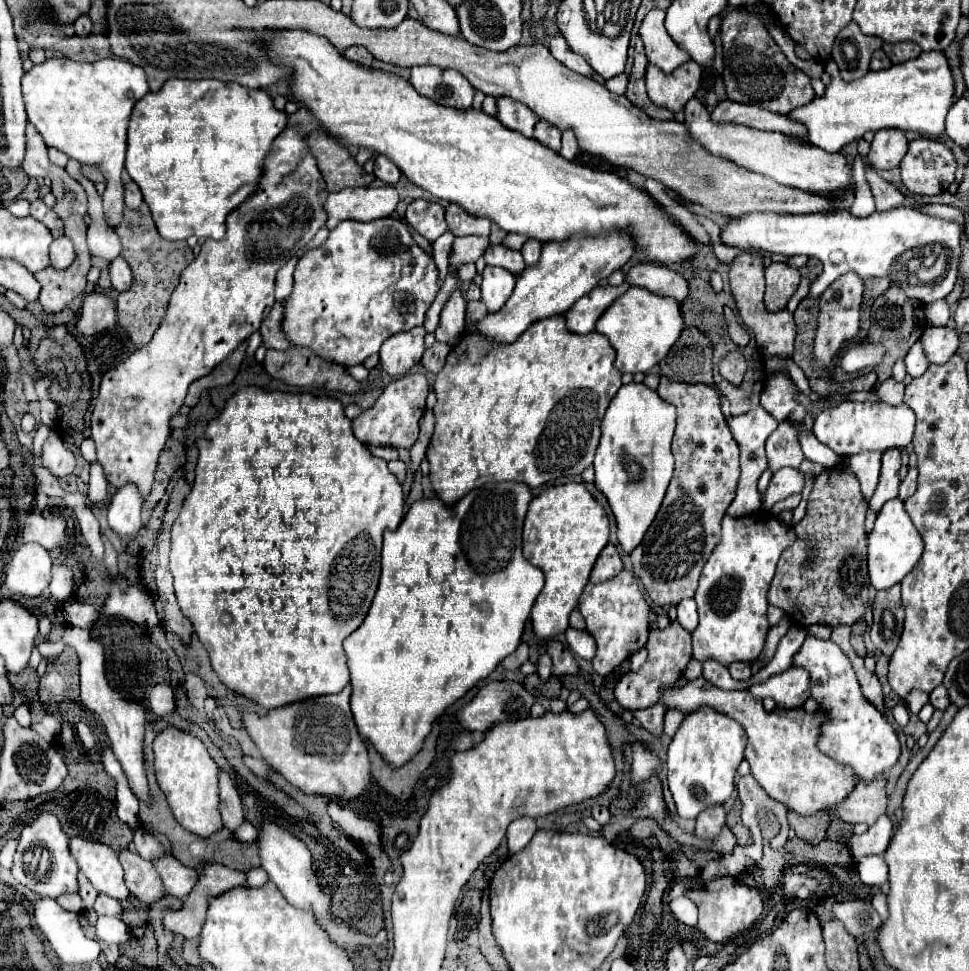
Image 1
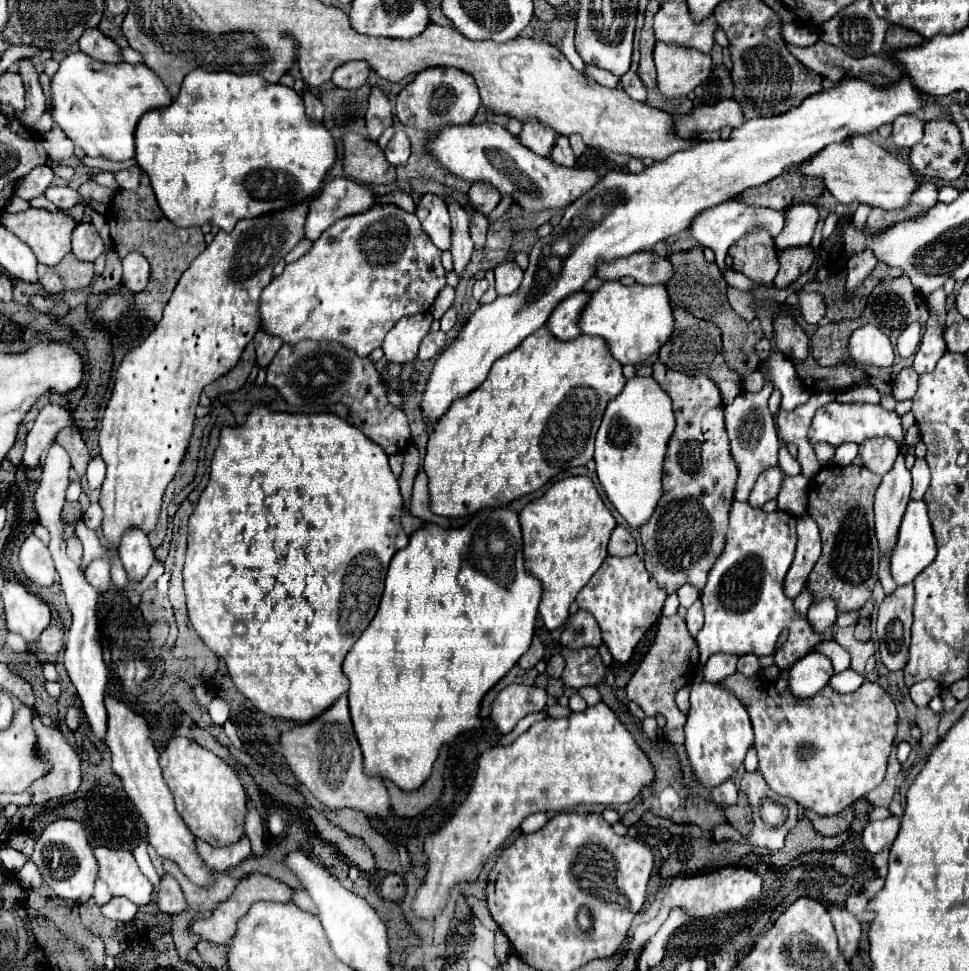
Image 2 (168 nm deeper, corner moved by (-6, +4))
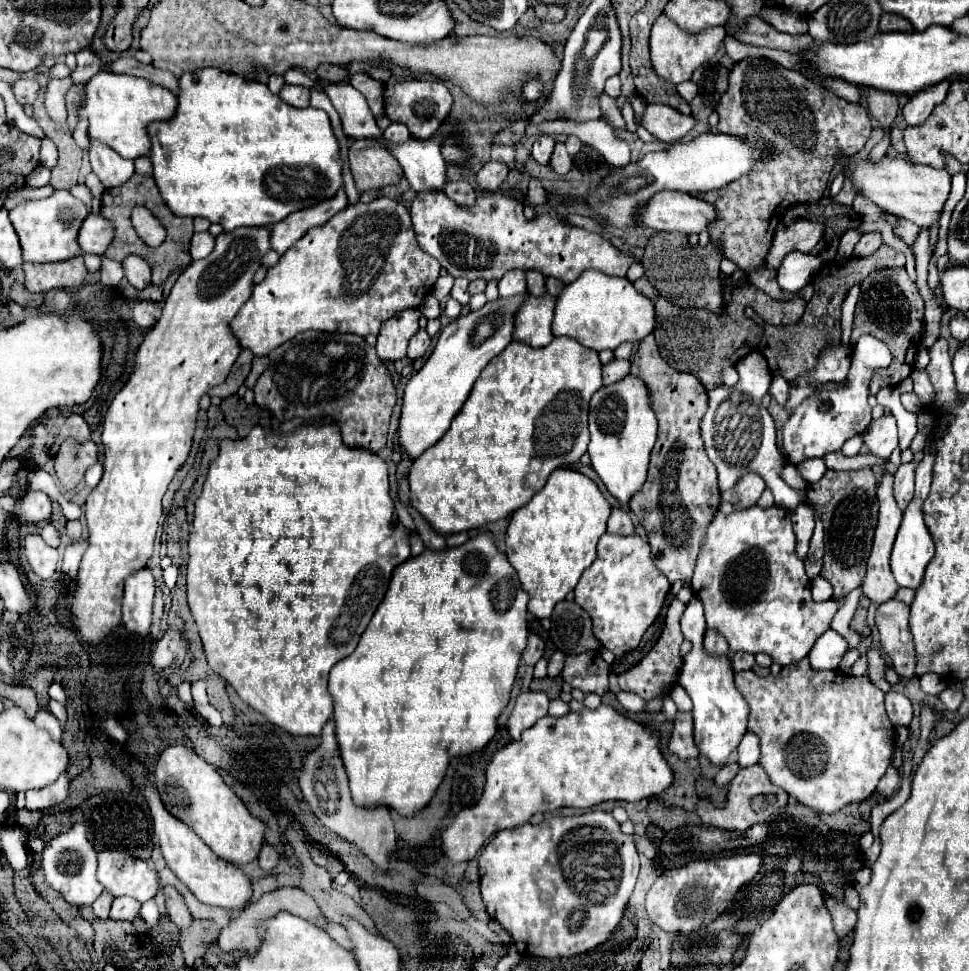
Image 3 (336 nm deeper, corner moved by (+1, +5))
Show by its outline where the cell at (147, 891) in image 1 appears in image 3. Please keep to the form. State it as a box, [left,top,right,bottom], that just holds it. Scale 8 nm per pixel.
[164,886,194,928]

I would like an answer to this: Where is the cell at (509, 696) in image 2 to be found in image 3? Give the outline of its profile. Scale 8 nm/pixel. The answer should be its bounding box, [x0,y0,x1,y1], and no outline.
[508,692,550,740]

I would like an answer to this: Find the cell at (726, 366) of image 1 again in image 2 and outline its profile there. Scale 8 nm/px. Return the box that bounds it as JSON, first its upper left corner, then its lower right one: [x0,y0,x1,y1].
[659,307,741,401]

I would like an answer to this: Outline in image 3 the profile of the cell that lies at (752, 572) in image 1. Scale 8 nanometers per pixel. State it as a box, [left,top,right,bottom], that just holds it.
[692,506,838,666]

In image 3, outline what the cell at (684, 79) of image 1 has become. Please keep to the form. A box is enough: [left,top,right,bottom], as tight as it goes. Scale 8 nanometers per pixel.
[650,14,726,84]

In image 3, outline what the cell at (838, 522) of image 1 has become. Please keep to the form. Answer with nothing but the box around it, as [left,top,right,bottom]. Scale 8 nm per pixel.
[806,468,878,598]

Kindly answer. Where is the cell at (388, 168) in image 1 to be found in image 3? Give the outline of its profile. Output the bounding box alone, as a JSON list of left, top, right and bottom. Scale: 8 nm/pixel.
[384,122,410,142]

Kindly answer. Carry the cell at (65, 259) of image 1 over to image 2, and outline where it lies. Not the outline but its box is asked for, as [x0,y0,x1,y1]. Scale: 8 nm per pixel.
[71,221,103,261]

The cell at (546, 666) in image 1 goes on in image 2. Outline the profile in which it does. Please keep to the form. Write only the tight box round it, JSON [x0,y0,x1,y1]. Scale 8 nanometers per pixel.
[547,655,565,679]

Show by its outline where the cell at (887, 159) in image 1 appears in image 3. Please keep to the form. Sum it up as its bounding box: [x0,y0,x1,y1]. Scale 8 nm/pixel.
[902,82,950,126]

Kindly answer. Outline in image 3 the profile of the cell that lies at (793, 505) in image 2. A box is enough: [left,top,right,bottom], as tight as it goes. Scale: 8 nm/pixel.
[700,352,804,510]

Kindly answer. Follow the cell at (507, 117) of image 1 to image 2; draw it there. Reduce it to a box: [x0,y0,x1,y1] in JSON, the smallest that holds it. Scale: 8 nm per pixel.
[519,121,557,157]

